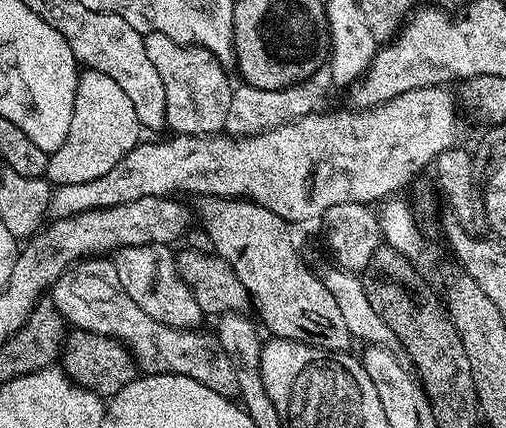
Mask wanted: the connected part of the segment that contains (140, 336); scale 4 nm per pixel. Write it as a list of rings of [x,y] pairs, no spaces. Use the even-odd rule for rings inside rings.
[[[89,257],[70,267],[69,270],[62,273],[59,281],[53,284],[51,298],[70,328],[118,339],[133,355],[133,360],[137,362],[138,372],[146,375],[191,377],[191,381],[199,381],[199,385],[207,385],[207,389],[215,389],[215,393],[220,395],[230,397],[237,395],[235,369],[231,365],[227,353],[221,348],[216,334],[204,335],[204,330],[201,329],[168,327],[155,321],[155,317],[147,317],[147,313],[143,313],[143,309],[139,309],[139,305],[135,305],[135,301],[131,301],[131,297],[127,297],[127,293],[123,293],[123,285],[119,285],[119,277],[112,258]]]

